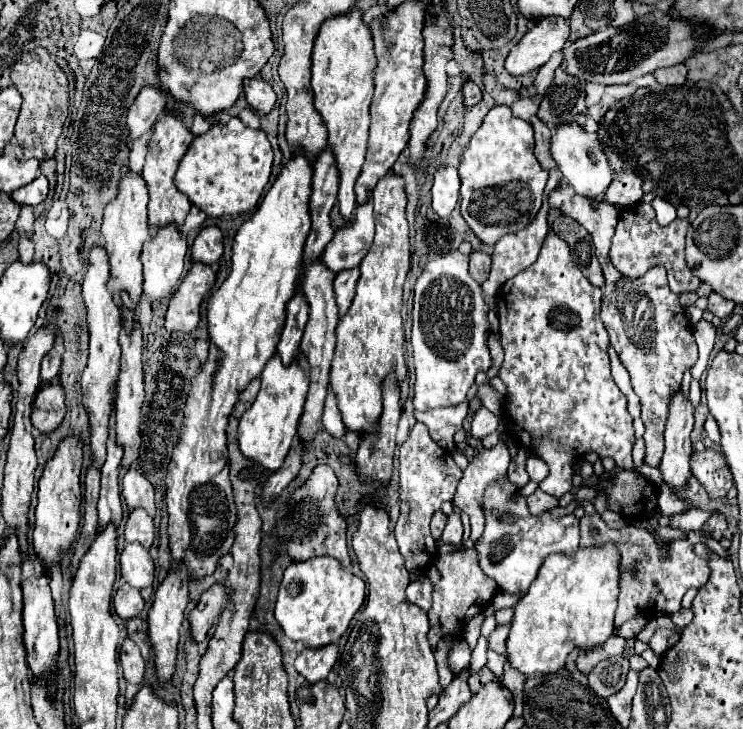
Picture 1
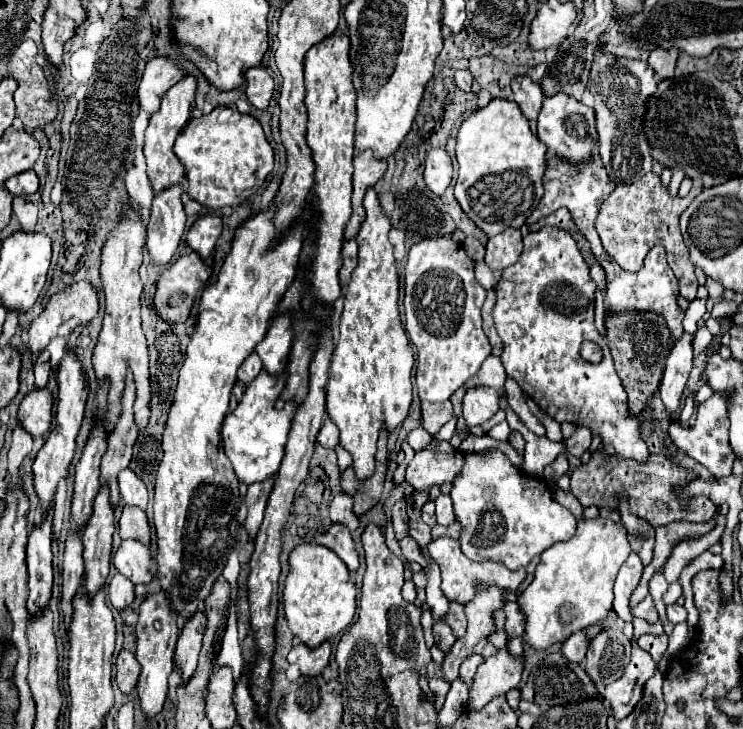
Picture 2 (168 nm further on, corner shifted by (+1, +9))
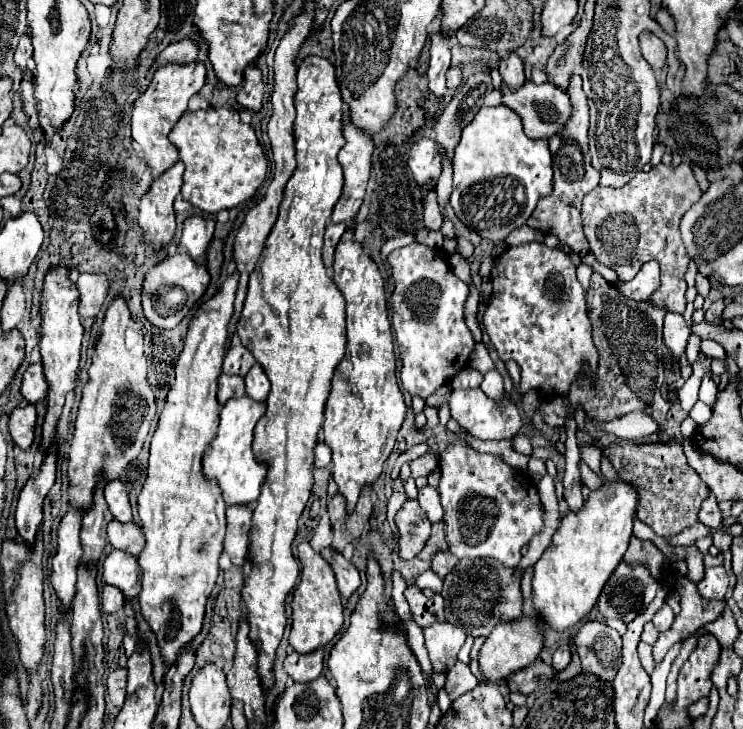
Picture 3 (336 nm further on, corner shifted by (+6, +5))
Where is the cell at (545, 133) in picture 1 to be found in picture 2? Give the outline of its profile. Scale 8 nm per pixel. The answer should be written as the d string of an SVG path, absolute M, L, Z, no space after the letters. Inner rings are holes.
M517 74L511 80L511 90L513 90L515 102L519 104L523 114L529 120L537 120L537 112L541 108L541 100L543 100L541 86L537 82L533 82L527 74Z

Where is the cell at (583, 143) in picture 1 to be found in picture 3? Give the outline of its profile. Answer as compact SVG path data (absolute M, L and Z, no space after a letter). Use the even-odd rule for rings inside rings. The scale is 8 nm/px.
M526 82L516 92L510 92L502 84L502 90L504 90L504 96L502 96L504 104L510 106L512 110L516 110L516 114L522 118L522 124L526 126L526 134L534 140L550 140L554 134L562 132L562 128L568 124L568 120L572 116L572 102L568 100L568 94L550 82L544 82L540 86Z

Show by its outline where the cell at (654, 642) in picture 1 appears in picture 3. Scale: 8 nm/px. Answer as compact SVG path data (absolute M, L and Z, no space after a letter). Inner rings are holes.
M620 562L600 594L598 610L604 618L620 618L628 624L648 608L658 588L660 584L644 566L632 568Z

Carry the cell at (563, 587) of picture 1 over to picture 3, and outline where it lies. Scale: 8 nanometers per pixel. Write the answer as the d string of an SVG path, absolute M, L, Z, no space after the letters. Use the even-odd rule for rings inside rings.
M604 482L598 492L590 492L580 512L562 516L550 546L534 566L532 602L540 620L554 632L564 632L584 620L600 592L622 562L632 536L632 518L636 512L636 490L626 482Z

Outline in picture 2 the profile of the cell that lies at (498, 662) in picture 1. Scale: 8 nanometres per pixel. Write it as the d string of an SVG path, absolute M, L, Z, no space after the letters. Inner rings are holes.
M473 654L469 656L463 664L461 664L461 672L459 672L459 678L467 684L467 688L471 688L473 684L473 676L477 672L477 666L483 662L483 656L481 654Z

